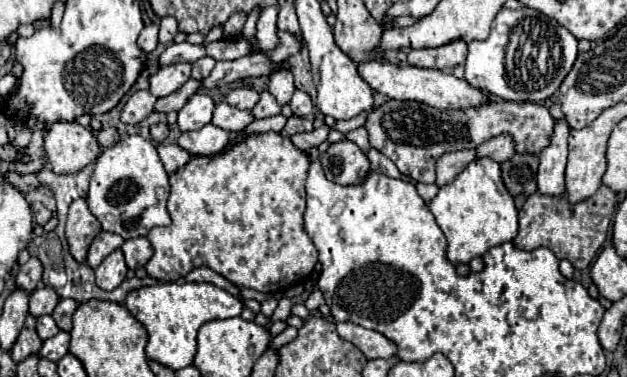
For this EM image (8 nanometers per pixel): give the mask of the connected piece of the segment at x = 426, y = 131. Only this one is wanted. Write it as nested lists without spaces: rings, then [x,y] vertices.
[[[385,101],[365,119],[365,129],[369,133],[371,147],[389,157],[403,175],[417,183],[433,183],[435,161],[443,153],[475,149],[495,135],[509,133],[515,139],[517,153],[539,155],[539,151],[549,143],[553,123],[555,121],[547,107],[539,103],[495,101],[467,109],[435,109],[417,101]]]

